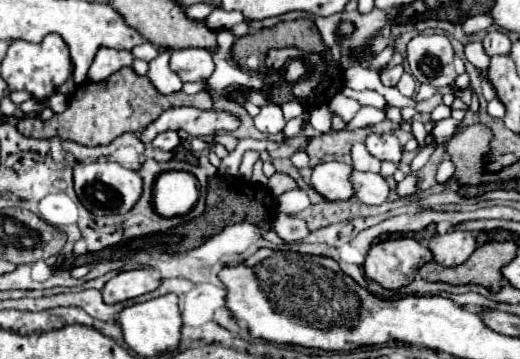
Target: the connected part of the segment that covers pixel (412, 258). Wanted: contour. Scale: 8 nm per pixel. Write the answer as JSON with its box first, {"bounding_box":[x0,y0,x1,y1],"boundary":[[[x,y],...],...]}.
{"bounding_box":[363,238,433,290],"boundary":[[[395,238],[371,246],[363,270],[365,276],[387,290],[405,288],[413,280],[413,272],[433,260],[429,248],[413,238]]]}

